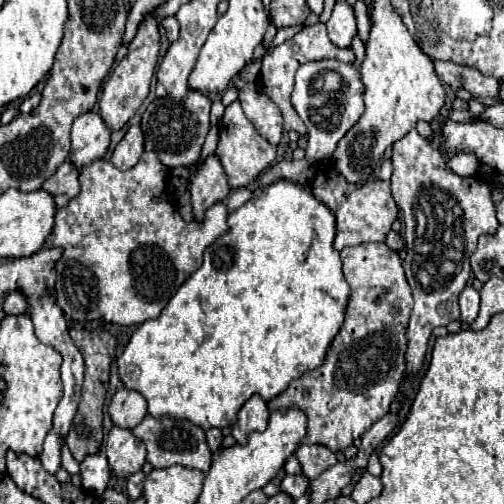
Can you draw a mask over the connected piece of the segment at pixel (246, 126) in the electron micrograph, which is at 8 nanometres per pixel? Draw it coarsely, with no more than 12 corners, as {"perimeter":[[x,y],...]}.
{"perimeter":[[234,100],[216,154],[232,188],[248,186],[276,160]]}

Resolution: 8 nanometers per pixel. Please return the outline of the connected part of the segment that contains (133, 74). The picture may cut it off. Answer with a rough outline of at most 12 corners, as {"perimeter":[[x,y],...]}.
{"perimeter":[[142,20],[100,96],[100,116],[120,130],[148,96],[160,32]]}

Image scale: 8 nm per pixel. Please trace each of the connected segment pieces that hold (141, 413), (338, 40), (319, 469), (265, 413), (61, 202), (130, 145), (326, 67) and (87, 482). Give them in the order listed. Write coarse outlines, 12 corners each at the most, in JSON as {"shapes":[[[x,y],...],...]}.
{"shapes":[[[122,386],[108,406],[116,426],[132,430],[146,416],[142,394]],[[336,2],[326,26],[340,48],[356,34],[352,6]],[[302,444],[296,458],[308,480],[336,464],[326,446]],[[258,394],[240,408],[232,426],[238,444],[266,430],[270,410]],[[66,160],[42,184],[56,208],[78,196],[78,170]],[[130,126],[110,160],[128,170],[144,152],[140,126]],[[302,64],[292,106],[306,160],[328,162],[364,112],[354,64]],[[104,446],[80,464],[82,488],[100,496],[111,476]]]}

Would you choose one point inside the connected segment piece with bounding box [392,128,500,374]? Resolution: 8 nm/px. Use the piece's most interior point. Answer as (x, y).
(444, 214)

